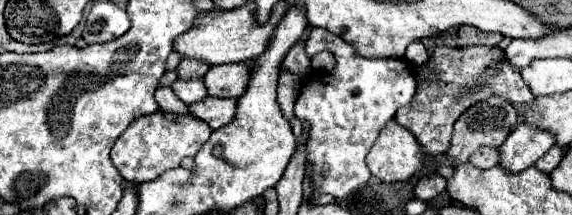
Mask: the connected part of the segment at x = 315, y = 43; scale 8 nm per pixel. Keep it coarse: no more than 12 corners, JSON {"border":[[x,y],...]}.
{"border":[[323,28],[329,50],[295,104],[309,126],[313,198],[371,178],[365,156],[411,102],[405,60],[363,58]]}

